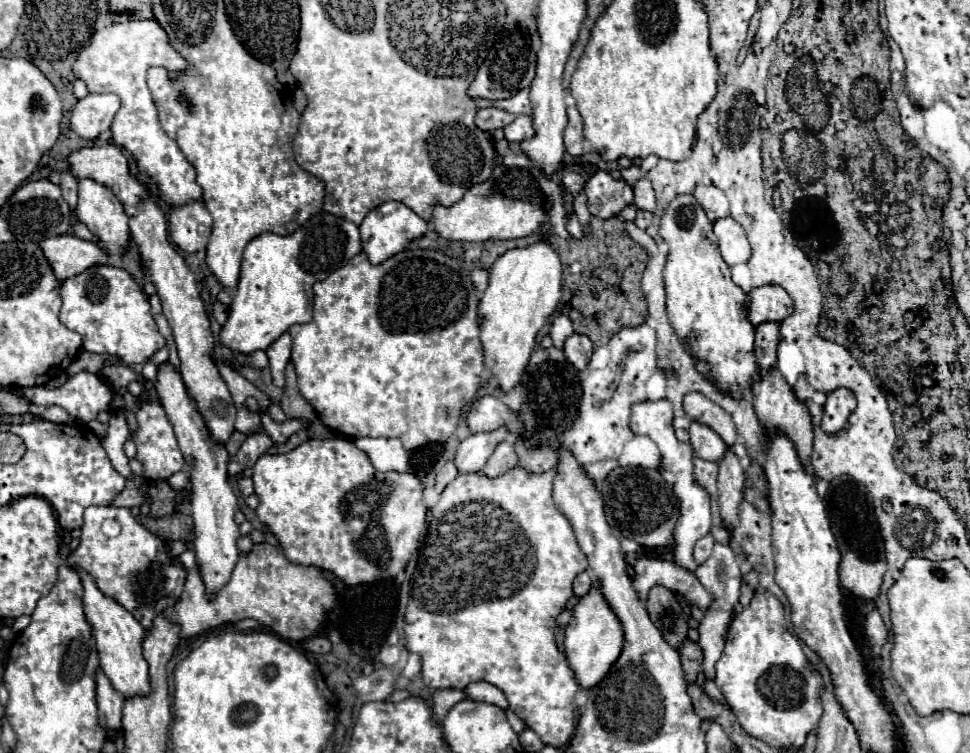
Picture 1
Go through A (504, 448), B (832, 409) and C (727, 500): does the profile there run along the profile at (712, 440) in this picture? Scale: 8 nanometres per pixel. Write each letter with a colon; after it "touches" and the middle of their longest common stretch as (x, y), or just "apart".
A: apart
B: apart
C: touches (722, 456)

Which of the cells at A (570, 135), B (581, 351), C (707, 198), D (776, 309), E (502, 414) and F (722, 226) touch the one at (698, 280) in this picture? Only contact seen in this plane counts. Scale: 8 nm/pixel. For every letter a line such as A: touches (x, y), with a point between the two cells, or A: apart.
A: apart
B: apart
C: touches (702, 207)
D: touches (747, 312)
E: apart
F: touches (718, 246)

